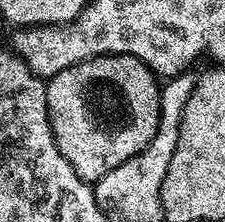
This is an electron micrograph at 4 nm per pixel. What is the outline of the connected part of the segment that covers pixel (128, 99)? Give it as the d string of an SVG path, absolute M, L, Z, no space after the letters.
M96 55L92 59L84 59L53 75L46 86L48 120L54 141L62 157L74 165L74 173L88 183L95 184L97 179L106 177L110 169L118 169L118 165L147 149L158 129L161 84L156 72L133 55Z

